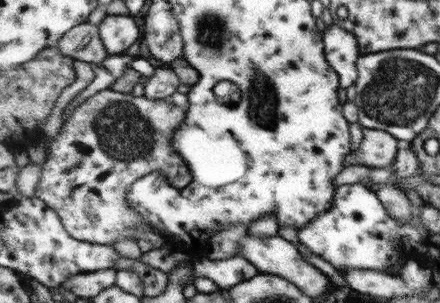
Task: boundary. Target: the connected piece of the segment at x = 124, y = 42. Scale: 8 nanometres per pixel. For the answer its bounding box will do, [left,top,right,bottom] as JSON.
[99,16,142,55]

